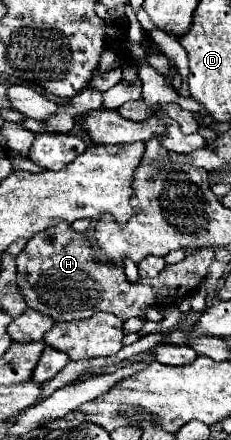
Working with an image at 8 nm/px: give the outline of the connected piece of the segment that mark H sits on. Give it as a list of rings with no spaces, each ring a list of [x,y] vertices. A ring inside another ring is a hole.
[[[58,224],[46,228],[46,232],[38,232],[38,236],[34,236],[16,256],[16,280],[28,308],[48,314],[58,322],[84,320],[94,316],[96,312],[112,312],[120,320],[128,320],[134,316],[144,318],[144,310],[152,304],[174,304],[182,296],[192,294],[208,274],[212,262],[214,248],[202,248],[202,252],[188,252],[182,262],[166,266],[166,272],[162,272],[162,276],[128,282],[124,268],[96,262],[92,244],[86,234],[74,232],[70,224]]]

